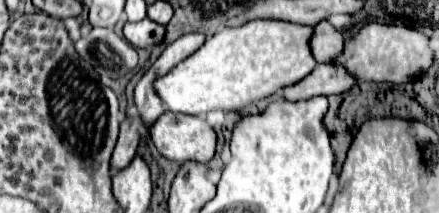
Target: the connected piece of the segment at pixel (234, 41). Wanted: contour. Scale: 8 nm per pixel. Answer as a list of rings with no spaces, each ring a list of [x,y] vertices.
[[[268,18],[250,20],[236,28],[224,28],[222,32],[208,38],[204,42],[204,46],[200,50],[196,50],[196,54],[186,58],[186,62],[180,62],[170,74],[160,78],[156,84],[156,92],[160,94],[166,110],[170,110],[170,112],[204,116],[206,112],[210,112],[214,108],[242,110],[246,104],[250,104],[254,100],[266,98],[286,86],[300,82],[304,76],[308,76],[314,70],[316,60],[310,50],[312,34],[314,34],[312,26],[302,26],[302,24],[284,22],[284,20],[268,20]]]

